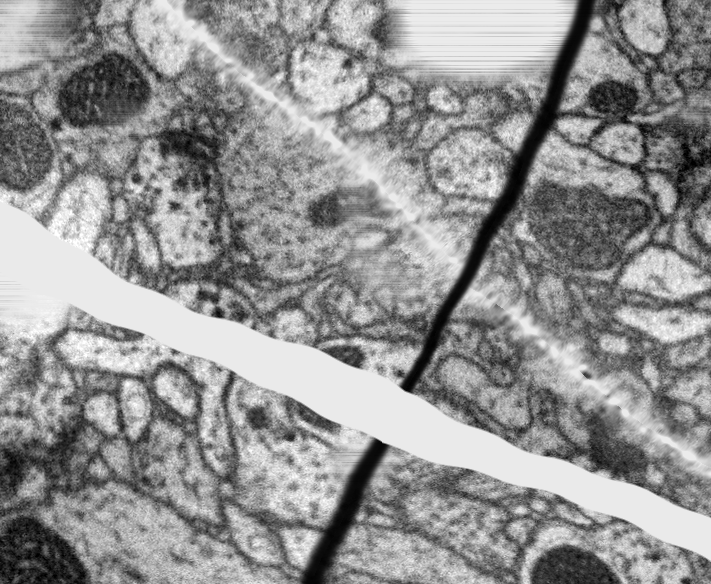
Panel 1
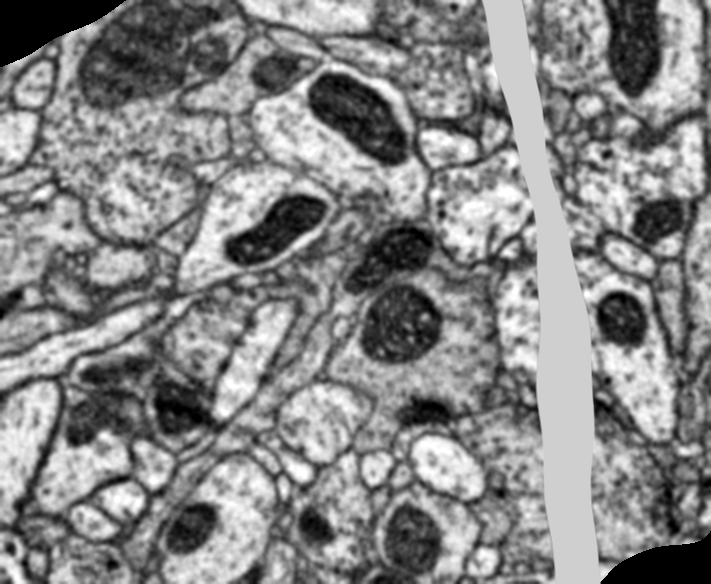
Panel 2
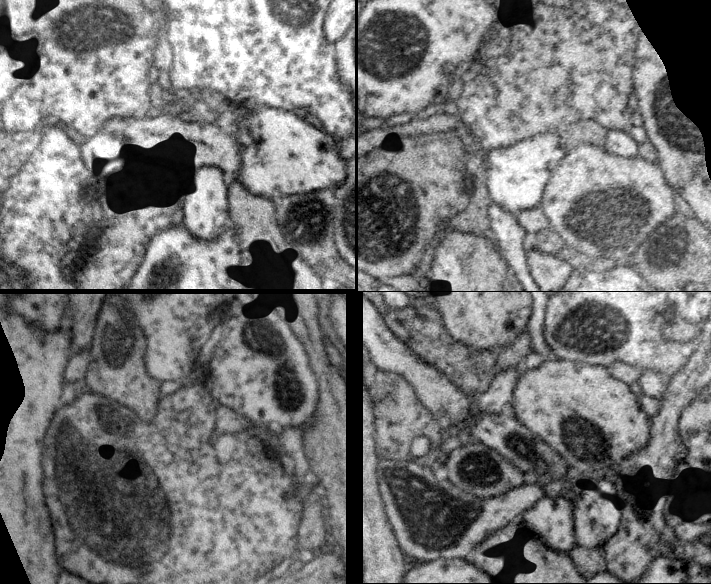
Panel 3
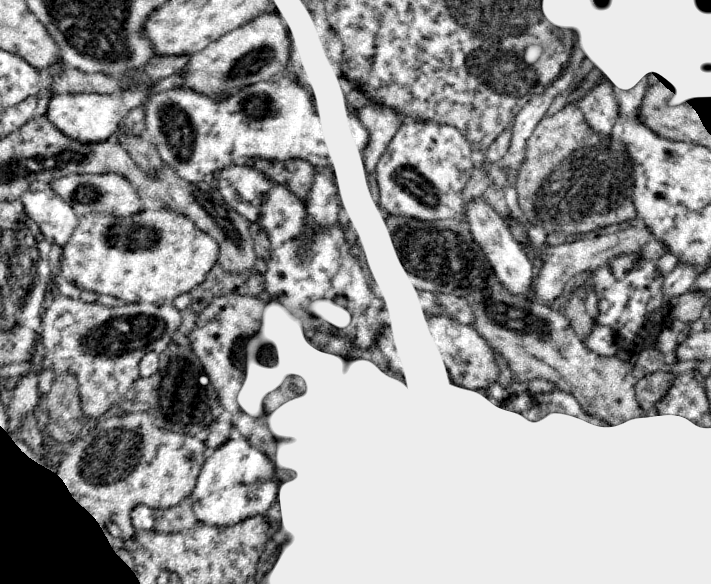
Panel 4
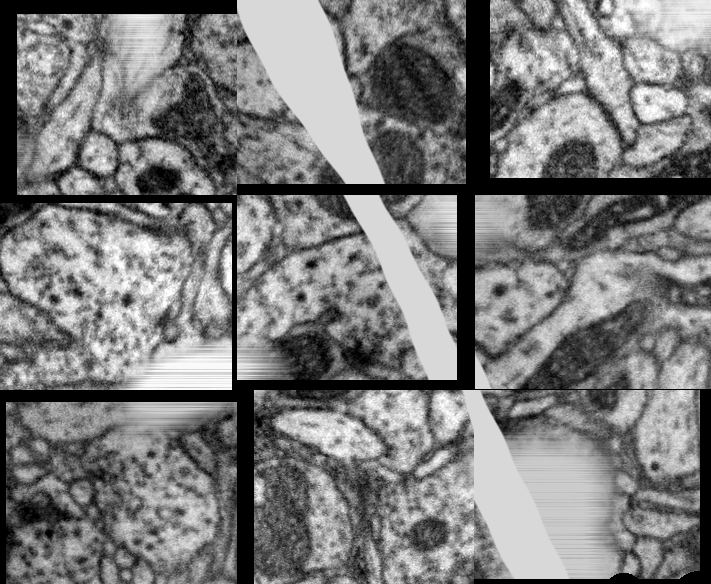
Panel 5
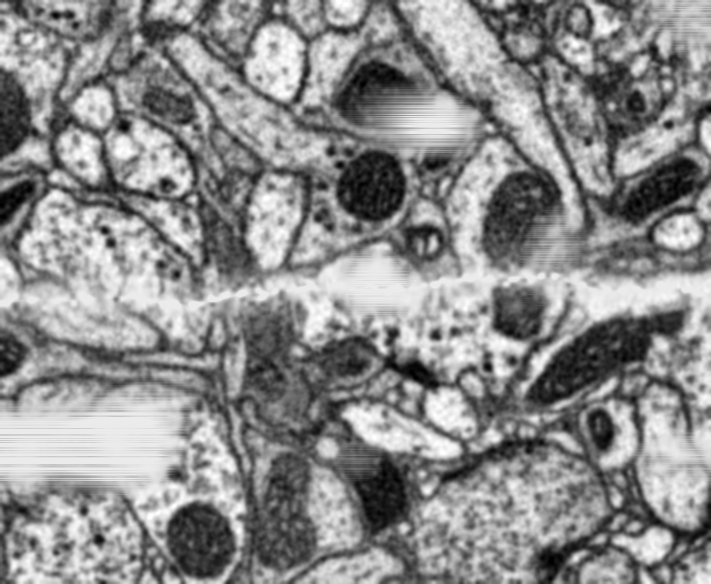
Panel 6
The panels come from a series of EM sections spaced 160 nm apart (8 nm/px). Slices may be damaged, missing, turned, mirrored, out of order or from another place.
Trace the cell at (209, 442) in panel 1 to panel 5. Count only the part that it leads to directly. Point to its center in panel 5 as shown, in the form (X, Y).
(241, 237)

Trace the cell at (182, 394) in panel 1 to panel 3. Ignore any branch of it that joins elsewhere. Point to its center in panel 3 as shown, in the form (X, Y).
(206, 206)

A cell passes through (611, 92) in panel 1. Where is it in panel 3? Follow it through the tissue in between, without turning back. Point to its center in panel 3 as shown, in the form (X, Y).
(594, 420)

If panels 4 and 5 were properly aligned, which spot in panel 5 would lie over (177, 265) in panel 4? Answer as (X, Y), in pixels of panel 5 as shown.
(530, 166)

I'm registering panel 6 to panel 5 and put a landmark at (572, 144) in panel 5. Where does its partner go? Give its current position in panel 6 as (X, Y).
(527, 171)

